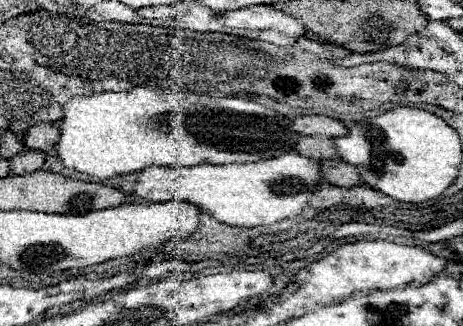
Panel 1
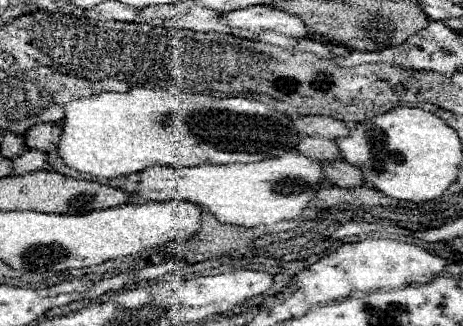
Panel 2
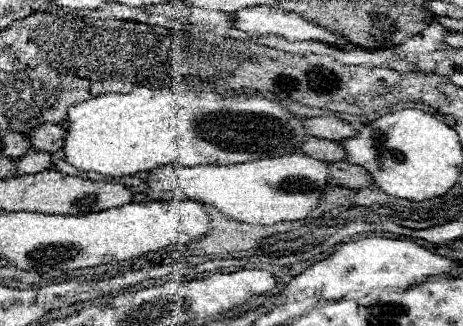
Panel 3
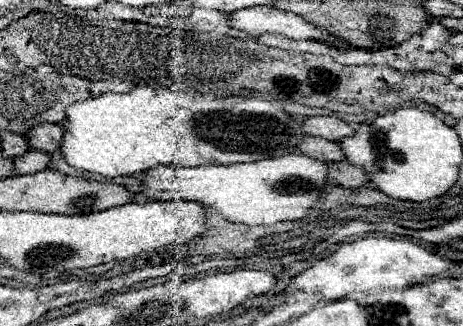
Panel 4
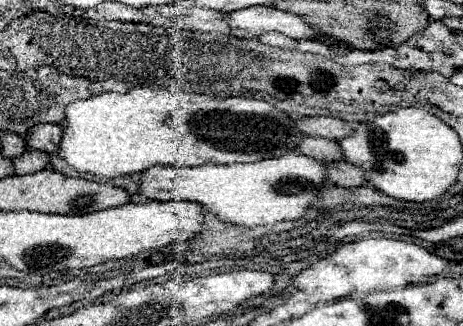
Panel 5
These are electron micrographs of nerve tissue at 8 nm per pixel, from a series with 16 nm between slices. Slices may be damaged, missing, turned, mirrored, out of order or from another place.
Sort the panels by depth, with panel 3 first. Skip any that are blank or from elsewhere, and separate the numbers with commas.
3, 4, 5, 2, 1

